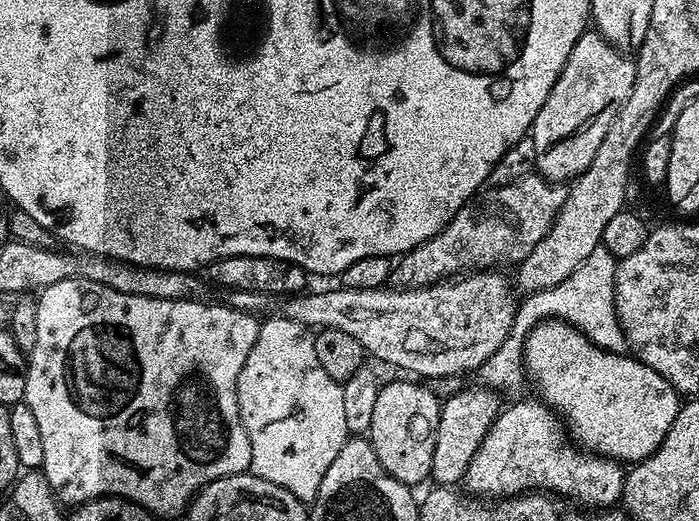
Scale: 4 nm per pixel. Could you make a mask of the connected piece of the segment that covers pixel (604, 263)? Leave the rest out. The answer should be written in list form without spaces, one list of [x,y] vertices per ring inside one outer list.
[[[598,247],[558,286],[550,286],[541,292],[525,295],[519,301],[516,310],[516,320],[512,323],[511,339],[522,342],[528,337],[529,332],[542,320],[563,320],[565,324],[574,326],[590,342],[594,342],[607,352],[624,352],[624,331],[616,313],[616,265],[618,261],[610,254],[610,250]]]

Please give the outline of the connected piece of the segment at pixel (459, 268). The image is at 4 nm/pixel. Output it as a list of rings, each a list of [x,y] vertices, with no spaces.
[[[539,174],[523,176],[510,186],[489,187],[464,204],[434,238],[399,257],[392,269],[391,283],[397,288],[426,288],[461,274],[492,270],[504,262],[519,265],[546,238],[567,197],[564,184],[554,184]]]

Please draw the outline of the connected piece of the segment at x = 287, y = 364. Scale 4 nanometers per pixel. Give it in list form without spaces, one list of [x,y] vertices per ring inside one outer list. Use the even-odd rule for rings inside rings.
[[[276,314],[261,323],[254,348],[246,354],[246,362],[238,374],[238,410],[246,438],[250,438],[250,471],[253,476],[266,478],[282,490],[290,490],[294,498],[310,502],[322,486],[330,462],[338,458],[338,450],[350,438],[346,426],[346,402],[342,398],[341,381],[330,378],[314,354],[314,335],[304,324]]]

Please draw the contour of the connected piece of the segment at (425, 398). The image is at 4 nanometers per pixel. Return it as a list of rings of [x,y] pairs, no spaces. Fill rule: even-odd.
[[[400,378],[404,380],[392,380],[383,385],[378,394],[378,402],[374,402],[374,418],[370,418],[370,426],[366,433],[367,439],[371,440],[372,445],[374,446],[374,454],[378,454],[378,462],[382,462],[382,466],[386,471],[388,471],[391,476],[398,478],[398,482],[407,484],[409,486],[417,486],[425,479],[426,481],[432,475],[432,463],[434,462],[434,442],[436,441],[436,431],[438,430],[438,422],[440,421],[440,406],[442,403],[441,397],[436,397],[430,389],[426,388],[425,383],[417,382],[412,378]]]

